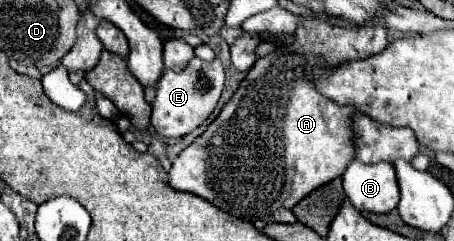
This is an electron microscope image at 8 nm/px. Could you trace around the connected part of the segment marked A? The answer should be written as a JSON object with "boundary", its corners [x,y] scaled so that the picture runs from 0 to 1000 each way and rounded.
{"boundary":[[[676,75],[667,100],[659,100],[650,174],[641,191],[619,191],[615,207],[601,207],[557,266],[513,407],[491,440],[487,473],[421,606],[412,606],[385,656],[372,705],[372,763],[385,788],[425,797],[460,830],[478,863],[553,921],[562,921],[566,905],[593,913],[610,863],[645,863],[681,797],[747,739],[782,656],[773,473],[786,473],[786,456],[778,440],[738,432],[694,365],[689,249],[707,241],[716,249],[720,282],[733,282],[760,257],[835,224],[848,191],[852,124],[839,100],[804,100],[791,124],[760,124],[725,108],[694,75]]]}

